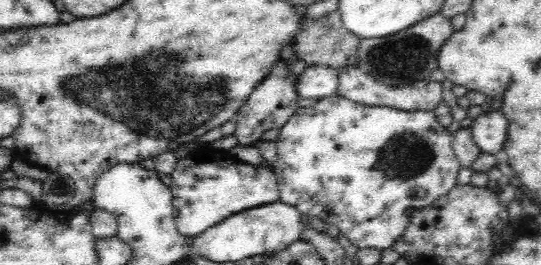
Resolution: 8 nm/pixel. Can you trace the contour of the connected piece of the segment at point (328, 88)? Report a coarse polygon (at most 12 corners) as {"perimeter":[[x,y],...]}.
{"perimeter":[[307,66],[297,75],[301,99],[335,94],[339,72]]}

